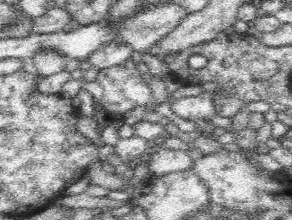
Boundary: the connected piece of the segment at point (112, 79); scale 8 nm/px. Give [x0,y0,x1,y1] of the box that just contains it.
[96,59,153,118]

